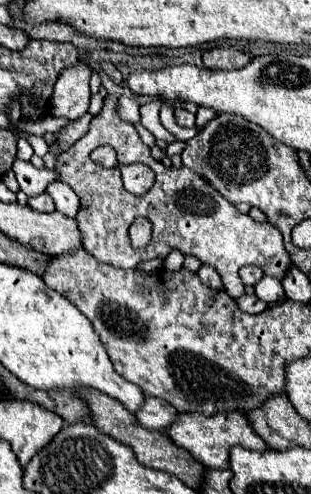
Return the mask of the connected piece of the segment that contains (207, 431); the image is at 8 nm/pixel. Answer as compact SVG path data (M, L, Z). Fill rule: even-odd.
M229 411L217 415L201 415L201 413L179 413L177 419L165 429L165 435L173 439L179 447L187 449L201 465L213 469L227 469L229 467L229 449L233 445L241 445L253 451L265 451L267 443L249 427L243 413Z

